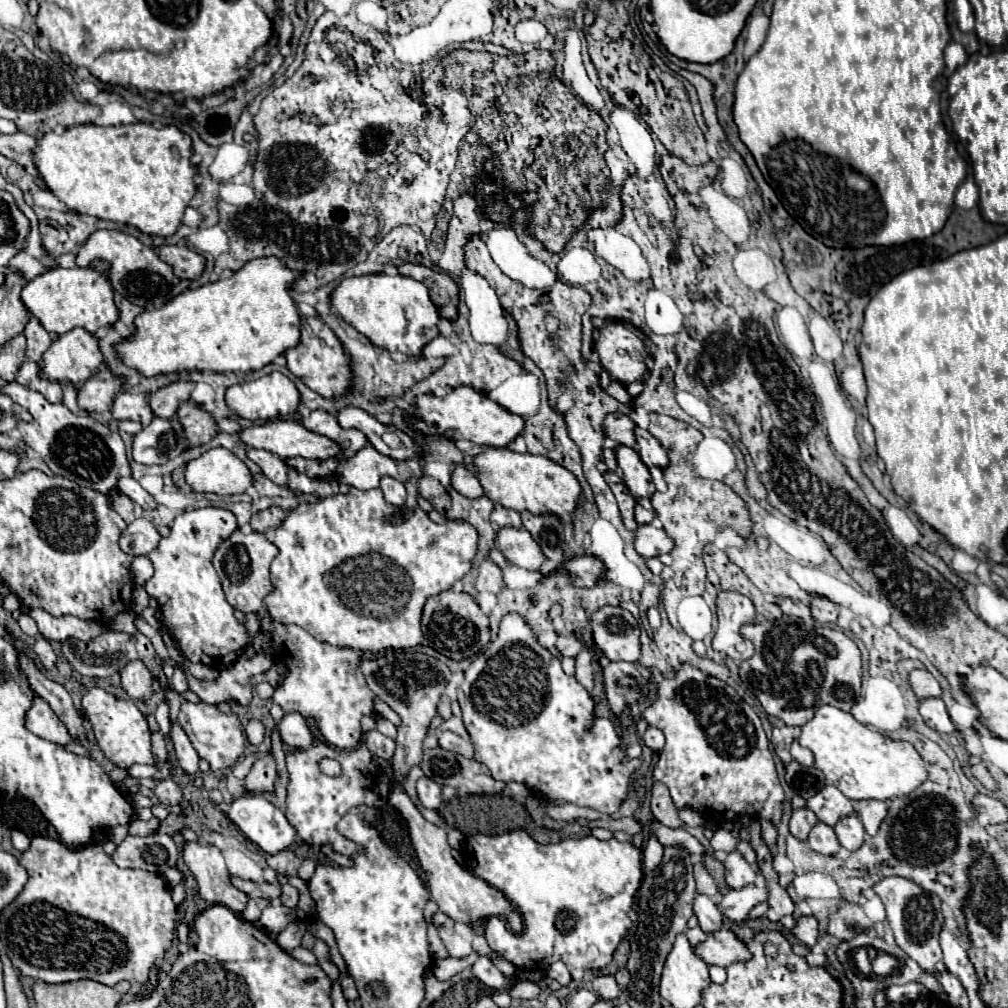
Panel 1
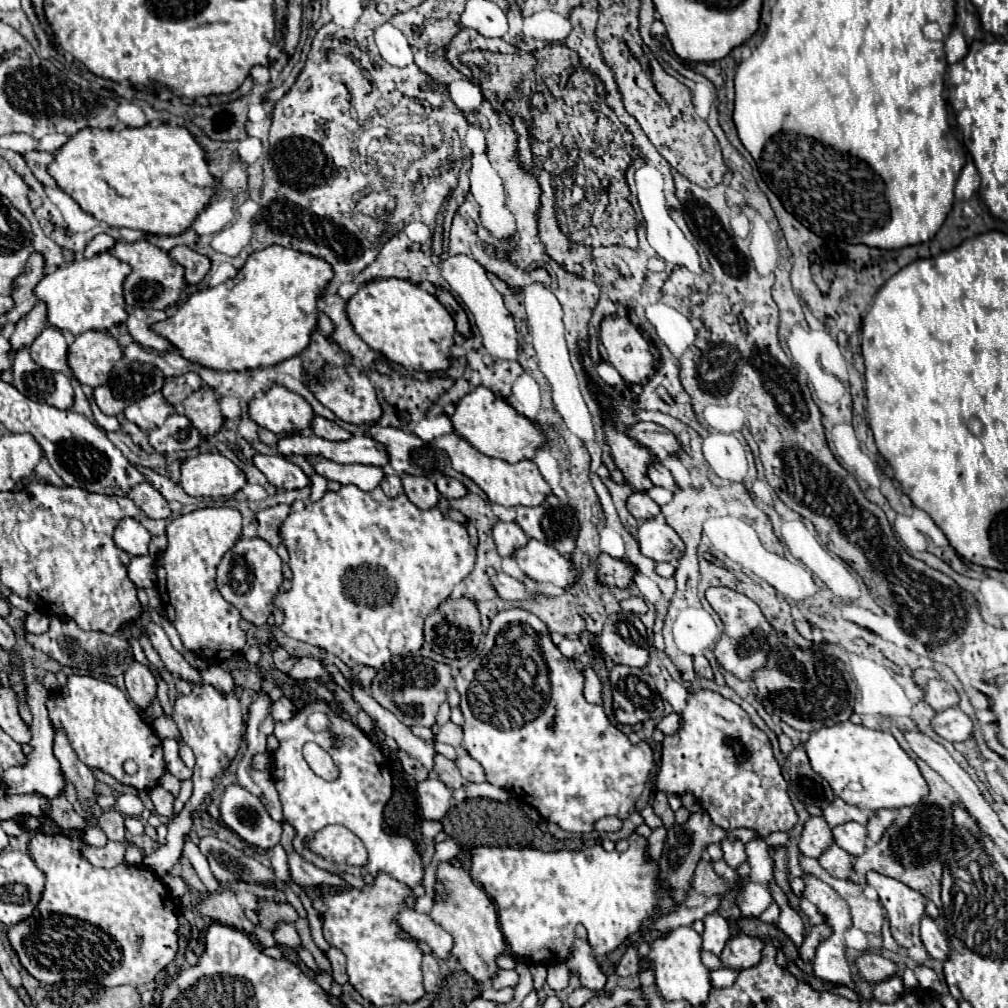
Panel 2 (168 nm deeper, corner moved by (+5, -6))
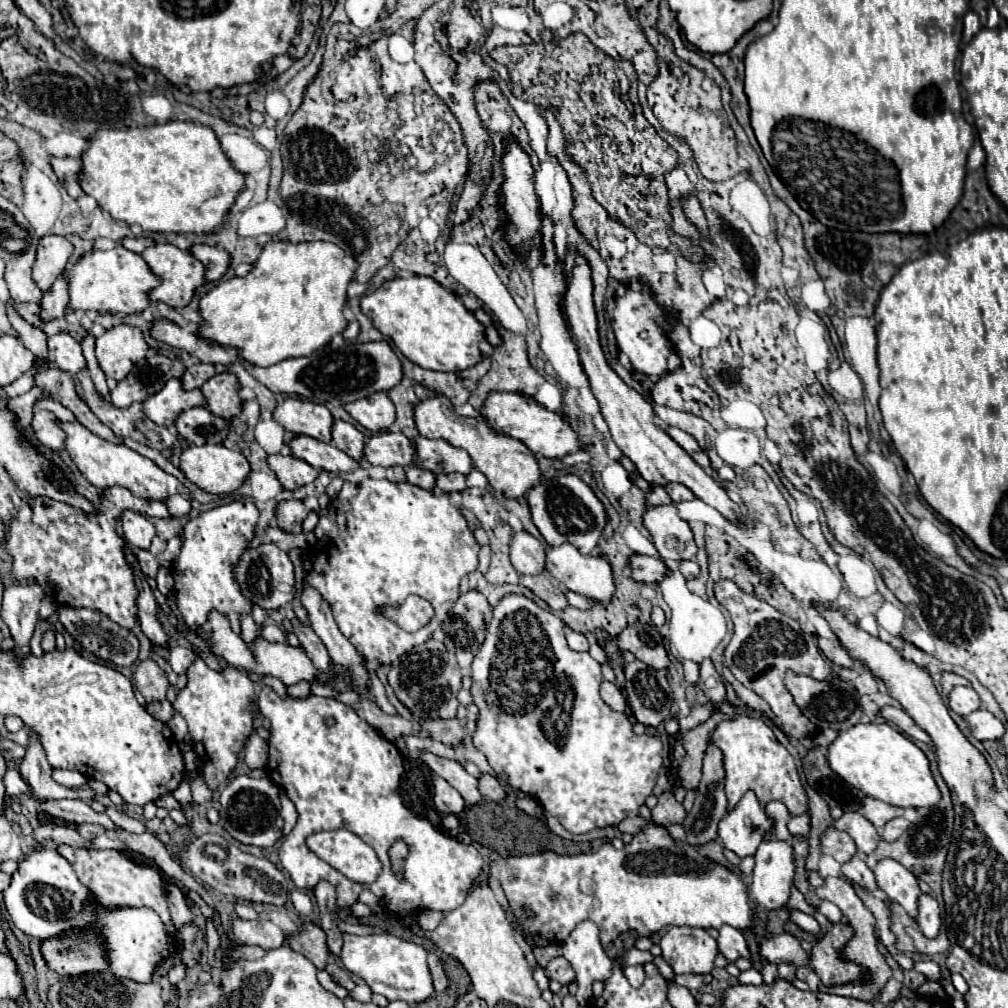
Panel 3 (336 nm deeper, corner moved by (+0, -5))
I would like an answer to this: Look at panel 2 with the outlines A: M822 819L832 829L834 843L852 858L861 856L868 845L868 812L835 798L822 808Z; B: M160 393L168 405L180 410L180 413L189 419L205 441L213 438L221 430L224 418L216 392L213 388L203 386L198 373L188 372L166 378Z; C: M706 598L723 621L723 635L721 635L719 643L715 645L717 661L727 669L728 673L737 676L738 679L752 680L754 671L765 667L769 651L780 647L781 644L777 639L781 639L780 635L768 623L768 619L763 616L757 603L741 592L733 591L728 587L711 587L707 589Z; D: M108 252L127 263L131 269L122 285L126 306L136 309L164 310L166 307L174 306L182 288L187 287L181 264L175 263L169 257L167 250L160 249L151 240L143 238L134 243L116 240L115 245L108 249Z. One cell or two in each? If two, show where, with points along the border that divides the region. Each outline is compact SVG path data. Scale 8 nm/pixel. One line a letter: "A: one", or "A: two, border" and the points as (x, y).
A: two, border (865, 826), (859, 822), (849, 820), (837, 824), (832, 829)
B: two, border (203, 386), (195, 390), (181, 404), (180, 410)
C: one
D: one

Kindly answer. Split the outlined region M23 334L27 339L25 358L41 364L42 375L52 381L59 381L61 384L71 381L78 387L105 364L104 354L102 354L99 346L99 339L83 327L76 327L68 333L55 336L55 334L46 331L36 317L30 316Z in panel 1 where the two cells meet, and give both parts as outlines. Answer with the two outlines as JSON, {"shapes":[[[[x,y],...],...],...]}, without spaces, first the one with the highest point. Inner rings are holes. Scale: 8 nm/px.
{"shapes":[[[[30,316],[23,332],[27,339],[25,358],[41,364],[43,355],[55,341],[55,334],[46,331],[36,317]]],[[[76,327],[55,336],[52,346],[43,355],[41,369],[44,378],[61,384],[71,381],[78,387],[104,364],[99,339],[83,327]]]]}

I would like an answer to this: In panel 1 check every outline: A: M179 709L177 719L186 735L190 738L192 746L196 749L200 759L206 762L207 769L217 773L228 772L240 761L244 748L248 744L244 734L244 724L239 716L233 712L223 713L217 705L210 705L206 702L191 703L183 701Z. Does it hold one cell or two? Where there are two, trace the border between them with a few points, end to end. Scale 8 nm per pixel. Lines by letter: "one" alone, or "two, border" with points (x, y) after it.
A: one

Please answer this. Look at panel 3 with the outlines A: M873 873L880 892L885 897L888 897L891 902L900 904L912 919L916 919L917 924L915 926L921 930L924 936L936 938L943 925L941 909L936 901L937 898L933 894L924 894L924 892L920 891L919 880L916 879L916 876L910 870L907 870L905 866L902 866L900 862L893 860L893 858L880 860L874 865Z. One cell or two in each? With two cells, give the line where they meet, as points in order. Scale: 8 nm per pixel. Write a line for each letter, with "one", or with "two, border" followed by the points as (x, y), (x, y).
A: two, border (921, 892), (917, 897), (916, 919)

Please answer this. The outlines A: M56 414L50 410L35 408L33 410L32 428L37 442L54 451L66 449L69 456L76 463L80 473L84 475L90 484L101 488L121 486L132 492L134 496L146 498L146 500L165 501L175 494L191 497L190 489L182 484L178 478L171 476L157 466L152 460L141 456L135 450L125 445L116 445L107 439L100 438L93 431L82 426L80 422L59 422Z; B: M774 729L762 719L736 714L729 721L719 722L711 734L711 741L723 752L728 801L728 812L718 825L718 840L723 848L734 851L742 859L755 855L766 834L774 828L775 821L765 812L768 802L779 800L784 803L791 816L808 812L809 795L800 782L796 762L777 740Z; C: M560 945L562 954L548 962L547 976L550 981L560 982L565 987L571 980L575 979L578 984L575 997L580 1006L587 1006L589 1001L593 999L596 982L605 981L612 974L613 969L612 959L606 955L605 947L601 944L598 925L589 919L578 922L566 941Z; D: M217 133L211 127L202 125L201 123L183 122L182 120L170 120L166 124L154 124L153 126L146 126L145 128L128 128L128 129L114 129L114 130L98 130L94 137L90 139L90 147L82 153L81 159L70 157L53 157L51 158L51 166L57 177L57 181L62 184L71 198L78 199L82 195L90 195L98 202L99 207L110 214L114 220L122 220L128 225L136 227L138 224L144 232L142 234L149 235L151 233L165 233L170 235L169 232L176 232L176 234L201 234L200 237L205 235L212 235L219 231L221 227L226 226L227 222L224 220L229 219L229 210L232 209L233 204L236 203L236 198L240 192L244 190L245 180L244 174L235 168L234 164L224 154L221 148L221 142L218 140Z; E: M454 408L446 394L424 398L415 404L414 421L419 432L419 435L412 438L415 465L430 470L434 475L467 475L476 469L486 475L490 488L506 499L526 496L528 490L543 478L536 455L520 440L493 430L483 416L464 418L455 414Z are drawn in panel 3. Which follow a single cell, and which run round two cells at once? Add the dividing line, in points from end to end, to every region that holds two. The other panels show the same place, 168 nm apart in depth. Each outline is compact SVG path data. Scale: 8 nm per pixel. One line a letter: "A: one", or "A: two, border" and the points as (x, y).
A: two, border (59, 422), (58, 425), (65, 434), (65, 447)
B: two, border (764, 807), (757, 799), (755, 793), (749, 789), (732, 808), (728, 809)
C: two, border (561, 954), (573, 968), (575, 978)
D: two, border (81, 159), (82, 167), (78, 175), (78, 181), (81, 190), (85, 194)
E: two, border (419, 435), (446, 439), (456, 447), (461, 448), (469, 456), (475, 468)

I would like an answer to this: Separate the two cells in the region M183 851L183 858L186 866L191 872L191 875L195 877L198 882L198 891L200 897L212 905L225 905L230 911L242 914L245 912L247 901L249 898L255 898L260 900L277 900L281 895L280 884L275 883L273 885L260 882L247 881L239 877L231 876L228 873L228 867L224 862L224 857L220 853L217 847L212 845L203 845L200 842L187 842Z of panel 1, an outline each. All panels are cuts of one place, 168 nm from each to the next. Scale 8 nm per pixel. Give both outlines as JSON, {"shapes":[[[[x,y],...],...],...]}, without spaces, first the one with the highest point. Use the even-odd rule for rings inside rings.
{"shapes":[[[[187,842],[183,851],[186,866],[198,882],[200,897],[212,905],[225,905],[230,911],[245,912],[248,893],[243,893],[231,883],[231,874],[217,847],[200,842]]],[[[231,876],[231,883],[234,887],[237,887],[243,893],[248,893],[249,898],[255,898],[260,900],[277,900],[281,895],[280,884],[275,883],[273,885],[260,882],[247,881],[239,877]]]]}

